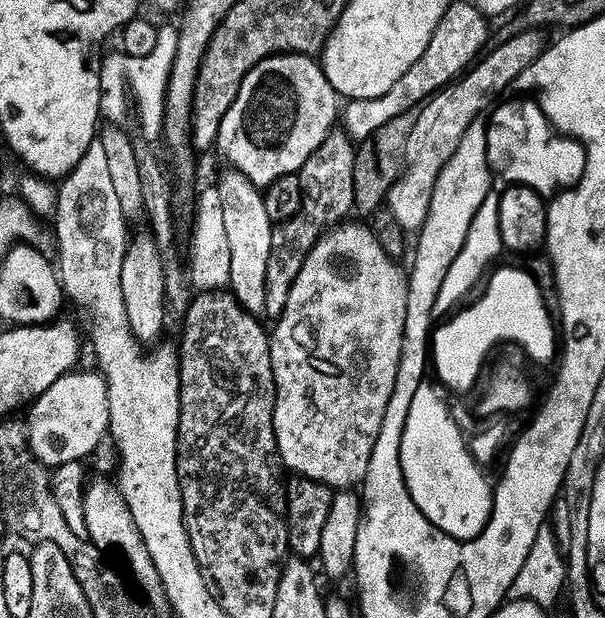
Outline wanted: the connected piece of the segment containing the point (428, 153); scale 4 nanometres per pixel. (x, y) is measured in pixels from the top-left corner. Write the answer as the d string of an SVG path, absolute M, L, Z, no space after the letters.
M533 30L512 40L504 40L501 48L494 49L492 53L489 51L471 71L459 77L443 92L436 93L419 109L420 117L409 130L408 141L404 144L404 160L408 165L400 181L389 190L386 205L393 221L400 224L406 233L416 234L423 228L430 214L434 186L446 162L450 162L458 146L462 146L466 130L470 130L470 126L474 126L474 122L481 119L504 96L503 92L507 93L512 83L543 54L546 41L540 36L543 35Z

